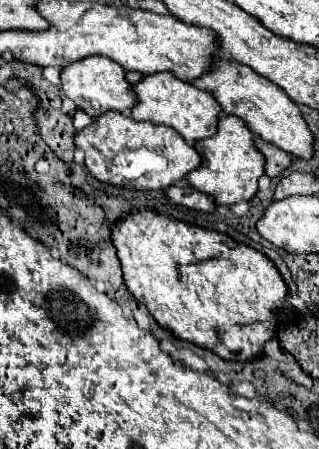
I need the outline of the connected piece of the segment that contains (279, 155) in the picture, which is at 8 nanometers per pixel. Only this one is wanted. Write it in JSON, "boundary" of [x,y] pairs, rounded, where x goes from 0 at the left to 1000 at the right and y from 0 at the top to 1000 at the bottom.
{"boundary":[[[803,307],[803,325],[834,347],[834,388],[846,396],[878,392],[915,365],[915,352],[890,334],[865,330],[859,321],[846,321],[846,316],[821,312],[821,307]]]}

